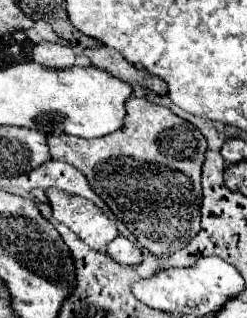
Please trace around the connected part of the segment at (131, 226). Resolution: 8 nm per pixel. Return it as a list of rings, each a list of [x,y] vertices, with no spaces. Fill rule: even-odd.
[[[128,99],[126,119],[122,129],[98,139],[82,139],[66,133],[58,135],[50,133],[48,147],[52,159],[66,161],[84,173],[94,193],[100,195],[102,201],[110,207],[110,211],[126,225],[126,229],[134,235],[138,245],[150,251],[152,255],[156,257],[172,255],[174,251],[186,247],[194,239],[194,235],[198,235],[200,205],[202,205],[200,167],[204,163],[206,139],[192,123],[180,119],[168,107],[154,105],[146,99]]]

